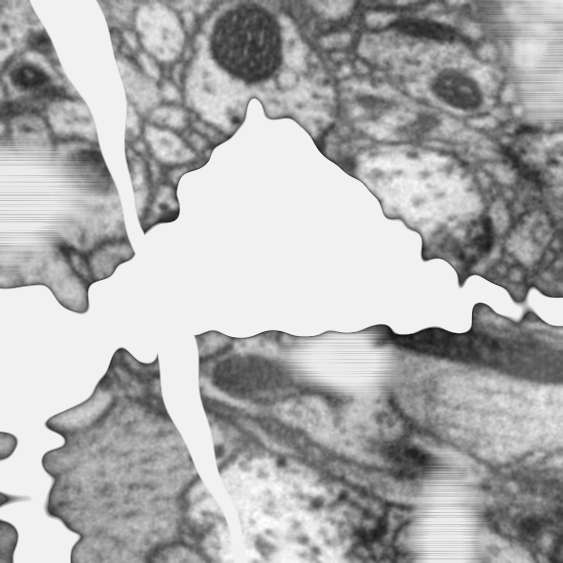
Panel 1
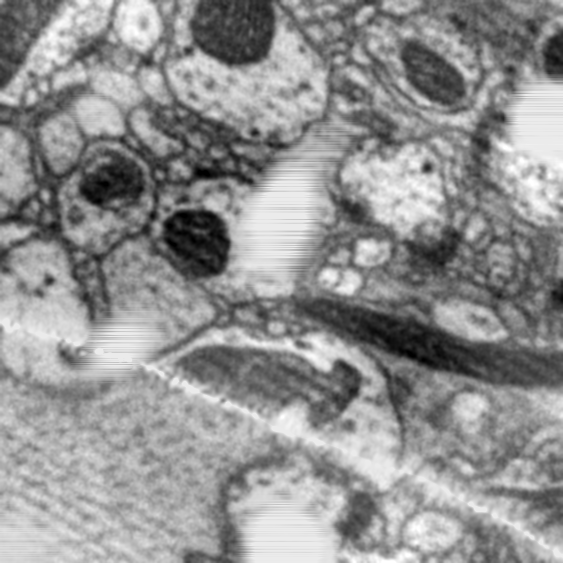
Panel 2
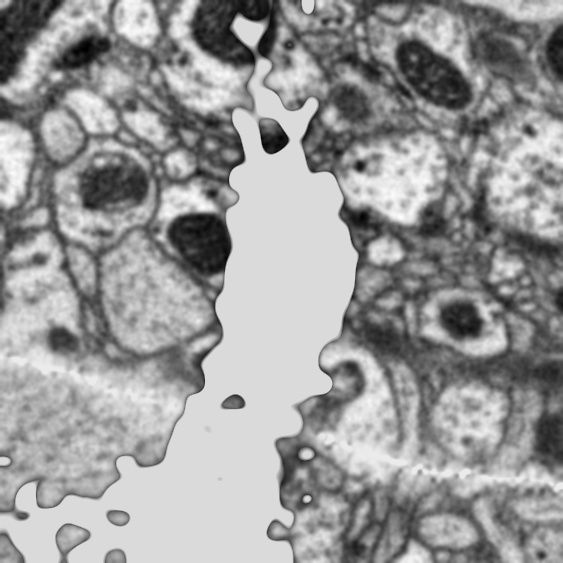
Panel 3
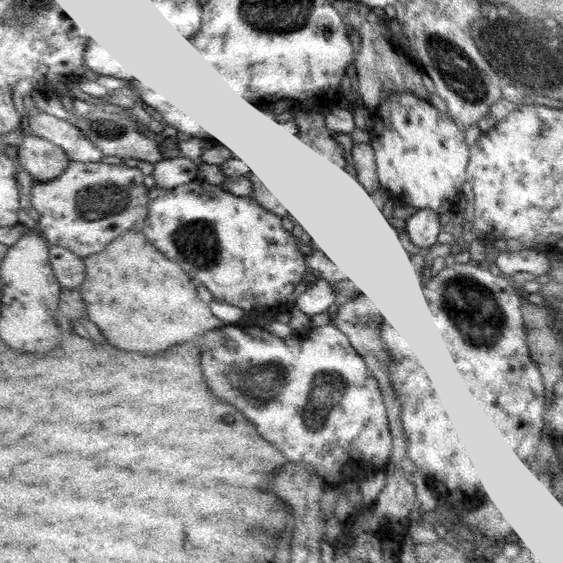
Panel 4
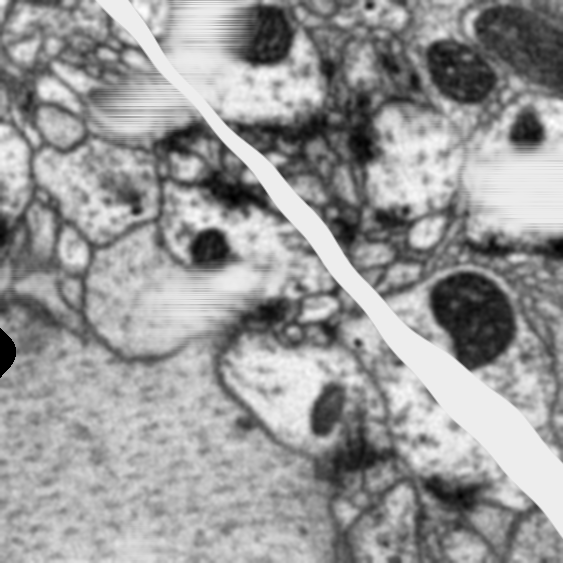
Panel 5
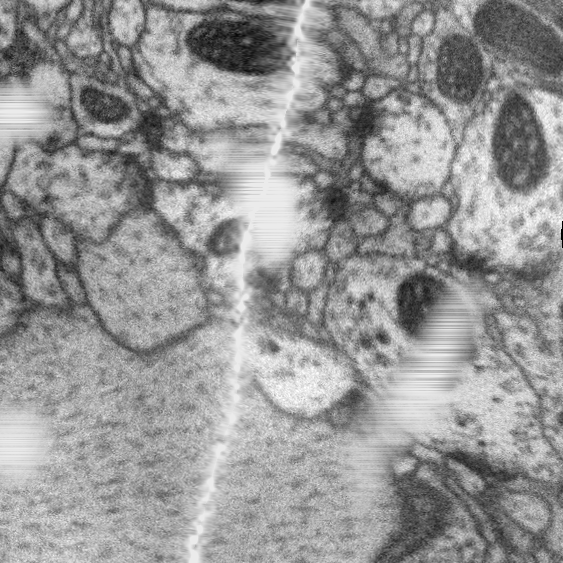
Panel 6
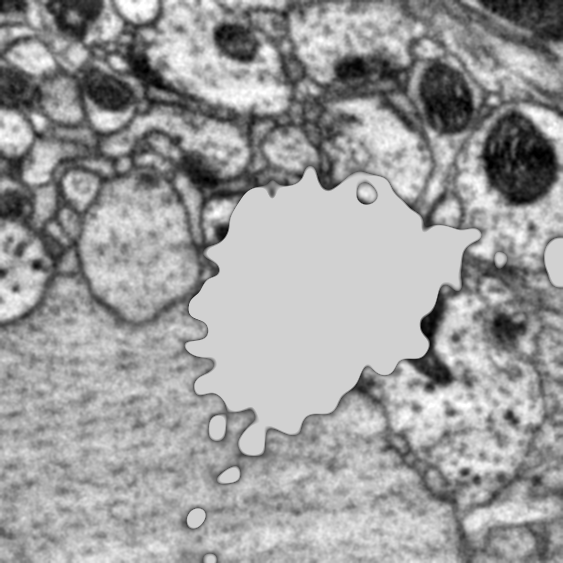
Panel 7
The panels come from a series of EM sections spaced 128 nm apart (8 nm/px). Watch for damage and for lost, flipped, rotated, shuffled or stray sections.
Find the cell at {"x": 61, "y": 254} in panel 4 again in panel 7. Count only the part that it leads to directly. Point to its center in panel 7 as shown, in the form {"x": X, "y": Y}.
{"x": 80, "y": 187}

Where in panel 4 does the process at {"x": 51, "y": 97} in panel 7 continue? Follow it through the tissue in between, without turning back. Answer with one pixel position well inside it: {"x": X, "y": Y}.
{"x": 43, "y": 160}

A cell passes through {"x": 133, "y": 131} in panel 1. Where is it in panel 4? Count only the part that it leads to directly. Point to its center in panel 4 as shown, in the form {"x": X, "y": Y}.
{"x": 41, "y": 125}

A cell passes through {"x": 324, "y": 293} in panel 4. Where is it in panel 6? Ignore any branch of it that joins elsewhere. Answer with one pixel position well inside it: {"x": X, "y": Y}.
{"x": 309, "y": 270}

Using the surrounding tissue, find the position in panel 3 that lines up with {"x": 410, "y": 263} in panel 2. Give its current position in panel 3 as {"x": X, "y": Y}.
{"x": 409, "y": 265}

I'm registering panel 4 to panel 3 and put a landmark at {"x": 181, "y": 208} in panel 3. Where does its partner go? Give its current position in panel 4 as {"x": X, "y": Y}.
{"x": 172, "y": 214}

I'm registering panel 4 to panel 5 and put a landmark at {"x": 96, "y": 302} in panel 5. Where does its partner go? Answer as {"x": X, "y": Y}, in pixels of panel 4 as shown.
{"x": 90, "y": 296}

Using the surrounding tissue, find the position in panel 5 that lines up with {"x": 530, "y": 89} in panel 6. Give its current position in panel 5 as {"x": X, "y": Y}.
{"x": 543, "y": 97}

